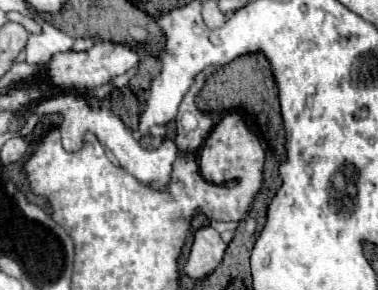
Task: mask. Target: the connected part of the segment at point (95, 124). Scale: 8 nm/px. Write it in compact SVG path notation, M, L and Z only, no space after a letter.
M55 93L51 95L49 99L41 101L39 107L37 107L37 113L41 115L49 115L49 113L61 113L65 119L63 119L63 147L67 151L77 151L81 149L83 145L83 135L85 133L95 133L97 139L109 147L113 151L113 155L119 159L121 167L125 167L131 175L135 175L141 183L147 183L147 185L153 185L153 187L167 187L167 181L169 181L169 173L171 173L171 165L175 161L175 155L177 155L177 145L175 141L171 139L165 139L157 149L149 151L149 149L143 149L129 133L129 129L125 127L125 123L113 115L109 109L95 109L87 103L87 97L81 97L81 95L75 95L75 93Z

